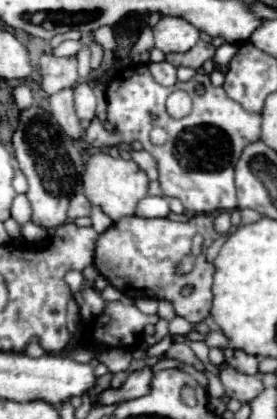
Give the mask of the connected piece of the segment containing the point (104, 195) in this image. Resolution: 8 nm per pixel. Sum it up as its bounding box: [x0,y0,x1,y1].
[82,152,148,222]

